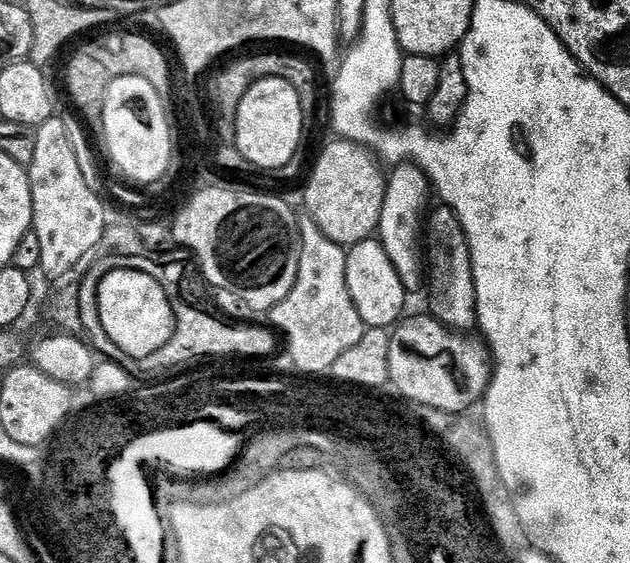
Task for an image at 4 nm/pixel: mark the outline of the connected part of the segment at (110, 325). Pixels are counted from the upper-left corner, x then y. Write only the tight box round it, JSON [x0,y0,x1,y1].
[99,269,176,359]

